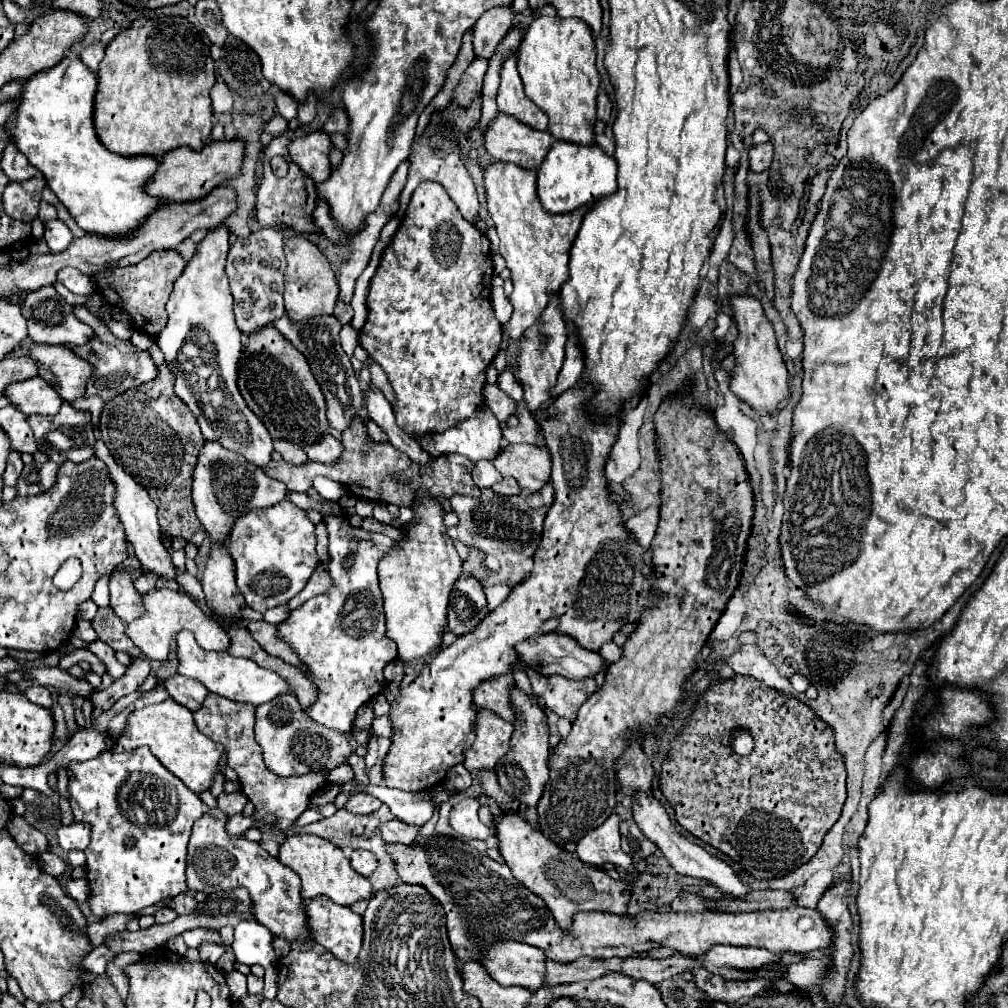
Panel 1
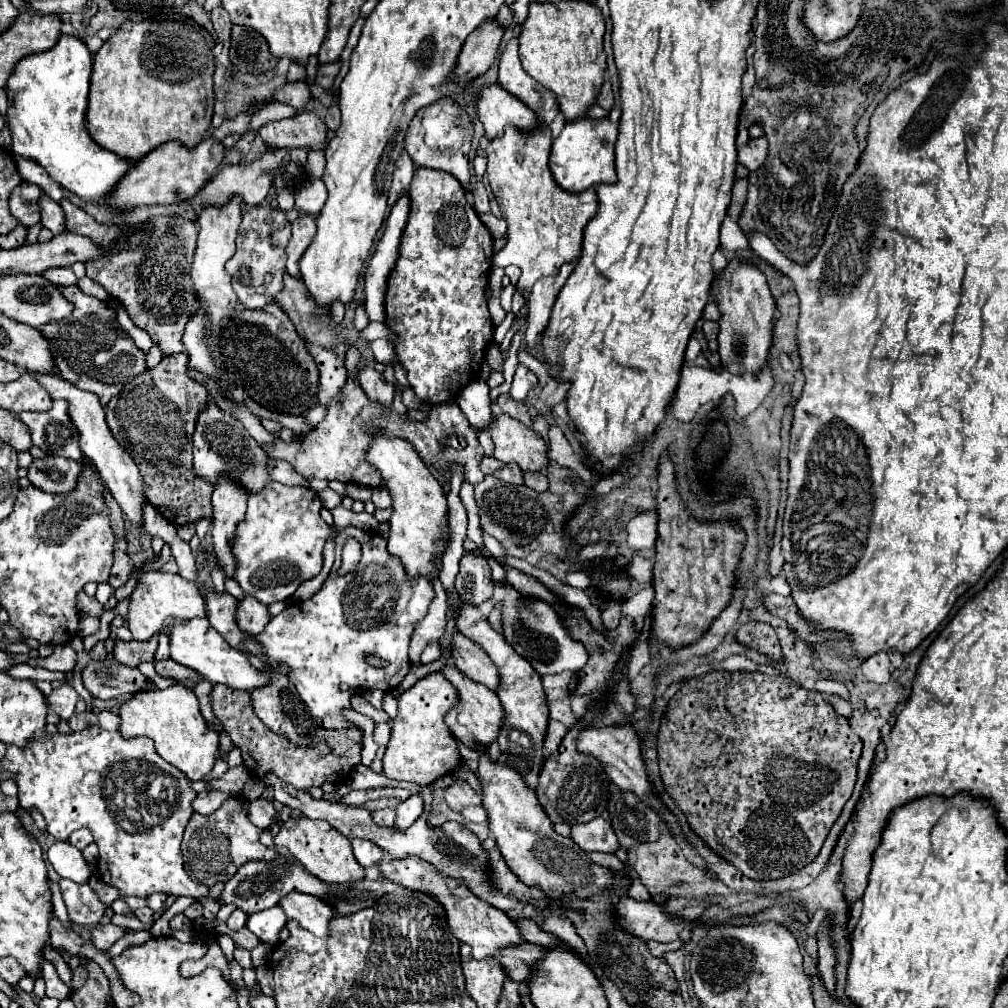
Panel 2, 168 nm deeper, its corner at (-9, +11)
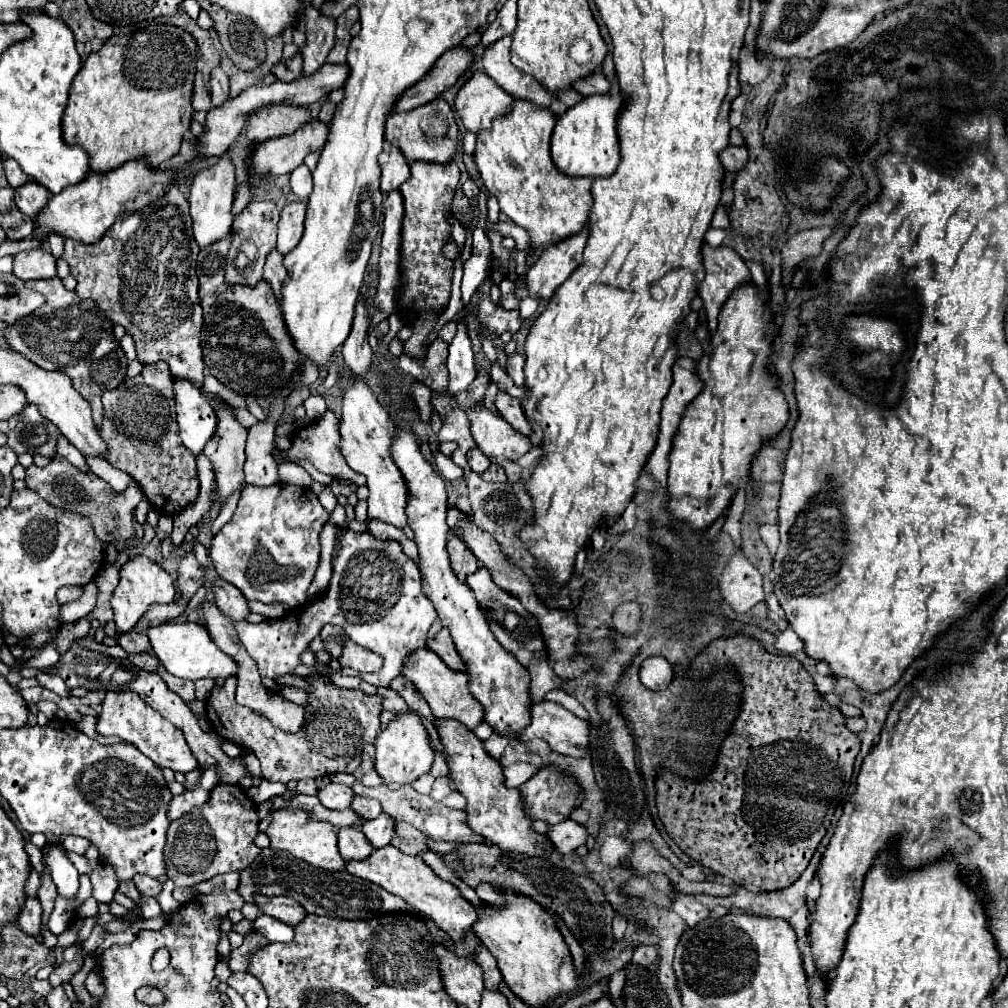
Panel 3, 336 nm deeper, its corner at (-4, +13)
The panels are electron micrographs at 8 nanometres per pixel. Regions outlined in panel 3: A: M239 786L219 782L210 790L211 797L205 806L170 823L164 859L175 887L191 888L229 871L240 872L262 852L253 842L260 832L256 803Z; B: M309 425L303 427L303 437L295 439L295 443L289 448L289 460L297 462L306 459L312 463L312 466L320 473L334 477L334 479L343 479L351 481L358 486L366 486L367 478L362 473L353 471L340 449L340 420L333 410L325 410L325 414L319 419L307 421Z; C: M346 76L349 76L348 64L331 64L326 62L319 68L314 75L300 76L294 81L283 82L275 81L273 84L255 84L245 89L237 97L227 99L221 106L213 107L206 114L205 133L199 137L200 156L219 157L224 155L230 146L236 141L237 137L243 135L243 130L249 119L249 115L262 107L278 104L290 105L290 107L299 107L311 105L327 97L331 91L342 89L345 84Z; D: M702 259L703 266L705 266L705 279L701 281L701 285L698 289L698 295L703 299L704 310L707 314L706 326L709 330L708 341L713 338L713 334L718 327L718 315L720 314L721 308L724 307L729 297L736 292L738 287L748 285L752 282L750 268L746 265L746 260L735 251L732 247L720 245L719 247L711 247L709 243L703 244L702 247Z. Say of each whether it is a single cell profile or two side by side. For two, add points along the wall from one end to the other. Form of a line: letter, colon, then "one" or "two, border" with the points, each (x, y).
A: one
B: one
C: one
D: one

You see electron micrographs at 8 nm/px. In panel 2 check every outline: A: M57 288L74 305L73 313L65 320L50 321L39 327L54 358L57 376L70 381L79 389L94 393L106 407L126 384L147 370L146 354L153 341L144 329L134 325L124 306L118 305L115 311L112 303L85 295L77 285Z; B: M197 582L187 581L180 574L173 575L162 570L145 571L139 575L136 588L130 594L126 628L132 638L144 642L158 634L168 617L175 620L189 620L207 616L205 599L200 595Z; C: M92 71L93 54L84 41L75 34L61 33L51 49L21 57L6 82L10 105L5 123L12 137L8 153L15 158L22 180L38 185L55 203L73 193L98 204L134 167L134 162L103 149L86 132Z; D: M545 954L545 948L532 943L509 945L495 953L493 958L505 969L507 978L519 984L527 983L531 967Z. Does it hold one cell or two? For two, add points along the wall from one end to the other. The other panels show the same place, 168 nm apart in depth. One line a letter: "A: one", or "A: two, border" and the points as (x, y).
A: two, border (116, 311), (116, 318), (119, 324), (131, 338), (131, 341), (145, 354)
B: one
C: two, border (14, 157), (18, 155), (37, 163), (66, 194)
D: one

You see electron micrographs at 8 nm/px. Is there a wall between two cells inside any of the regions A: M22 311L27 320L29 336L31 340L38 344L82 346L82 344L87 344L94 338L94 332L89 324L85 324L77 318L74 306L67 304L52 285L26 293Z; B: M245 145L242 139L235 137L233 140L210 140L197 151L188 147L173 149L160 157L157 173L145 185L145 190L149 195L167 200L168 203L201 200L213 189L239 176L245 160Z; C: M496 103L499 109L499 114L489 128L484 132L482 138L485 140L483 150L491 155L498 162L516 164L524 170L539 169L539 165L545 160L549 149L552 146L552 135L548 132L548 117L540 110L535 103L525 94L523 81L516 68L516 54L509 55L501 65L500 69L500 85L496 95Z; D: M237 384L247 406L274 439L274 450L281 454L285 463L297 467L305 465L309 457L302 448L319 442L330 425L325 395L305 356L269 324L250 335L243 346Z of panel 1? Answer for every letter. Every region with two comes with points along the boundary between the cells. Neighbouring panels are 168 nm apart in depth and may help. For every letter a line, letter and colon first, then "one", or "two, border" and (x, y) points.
A: one
B: one
C: two, border (499, 113), (512, 115), (535, 129), (547, 130)
D: two, border (274, 440), (290, 441), (301, 448)

